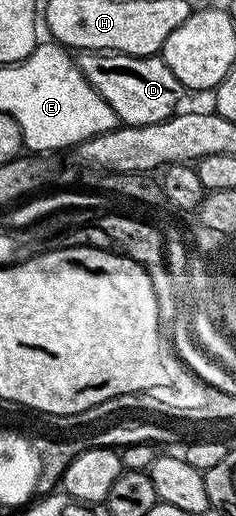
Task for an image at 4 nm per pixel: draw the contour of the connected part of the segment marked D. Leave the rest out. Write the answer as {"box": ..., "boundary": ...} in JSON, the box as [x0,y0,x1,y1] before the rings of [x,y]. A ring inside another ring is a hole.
{"box":[77,52,185,126],"boundary":[[[82,52],[77,60],[88,83],[111,105],[112,111],[124,126],[149,126],[167,120],[174,114],[176,103],[185,91],[164,59],[157,55]]]}

